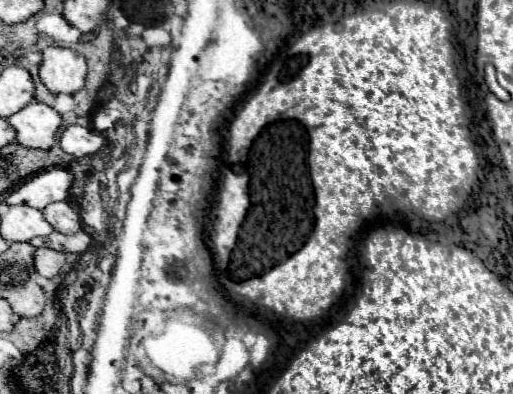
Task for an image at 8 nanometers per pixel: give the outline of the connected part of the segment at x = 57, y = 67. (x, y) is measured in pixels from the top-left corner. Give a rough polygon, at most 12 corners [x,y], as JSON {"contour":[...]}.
{"contour":[[47,47],[39,77],[49,91],[77,93],[87,61],[67,47]]}

